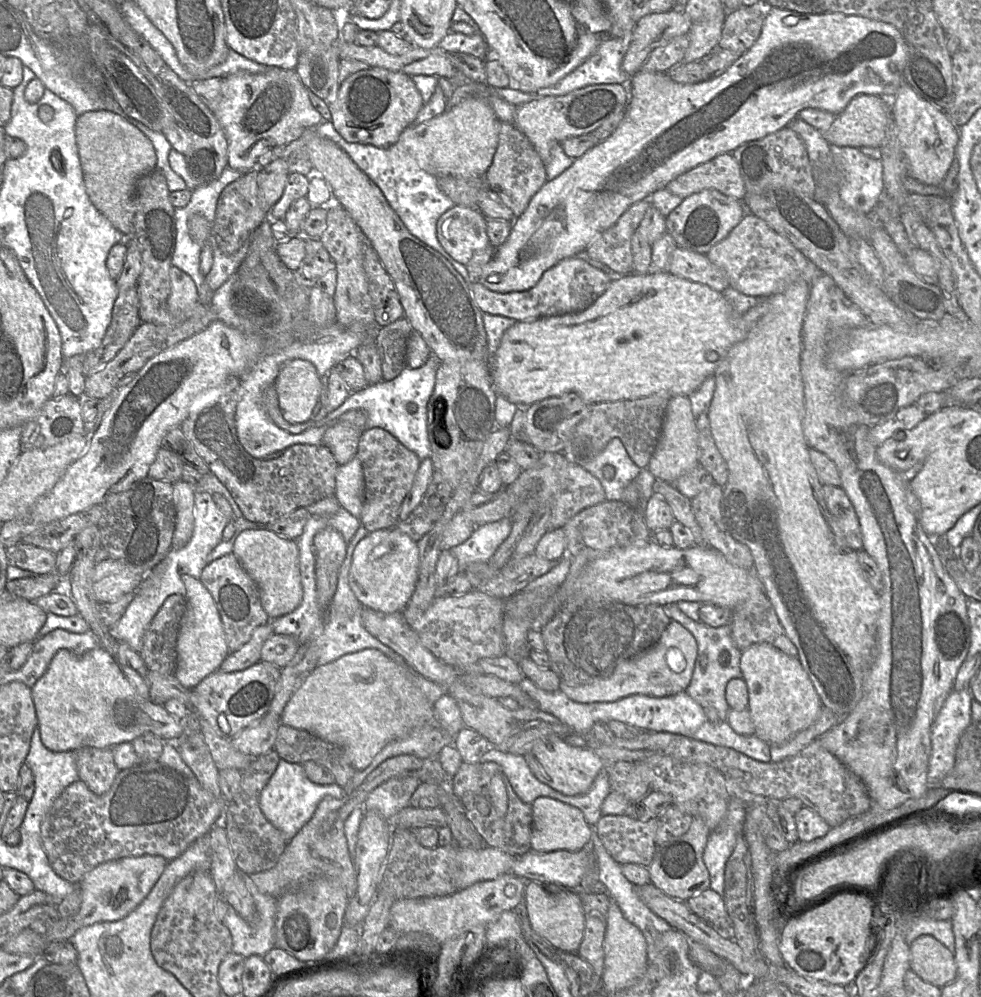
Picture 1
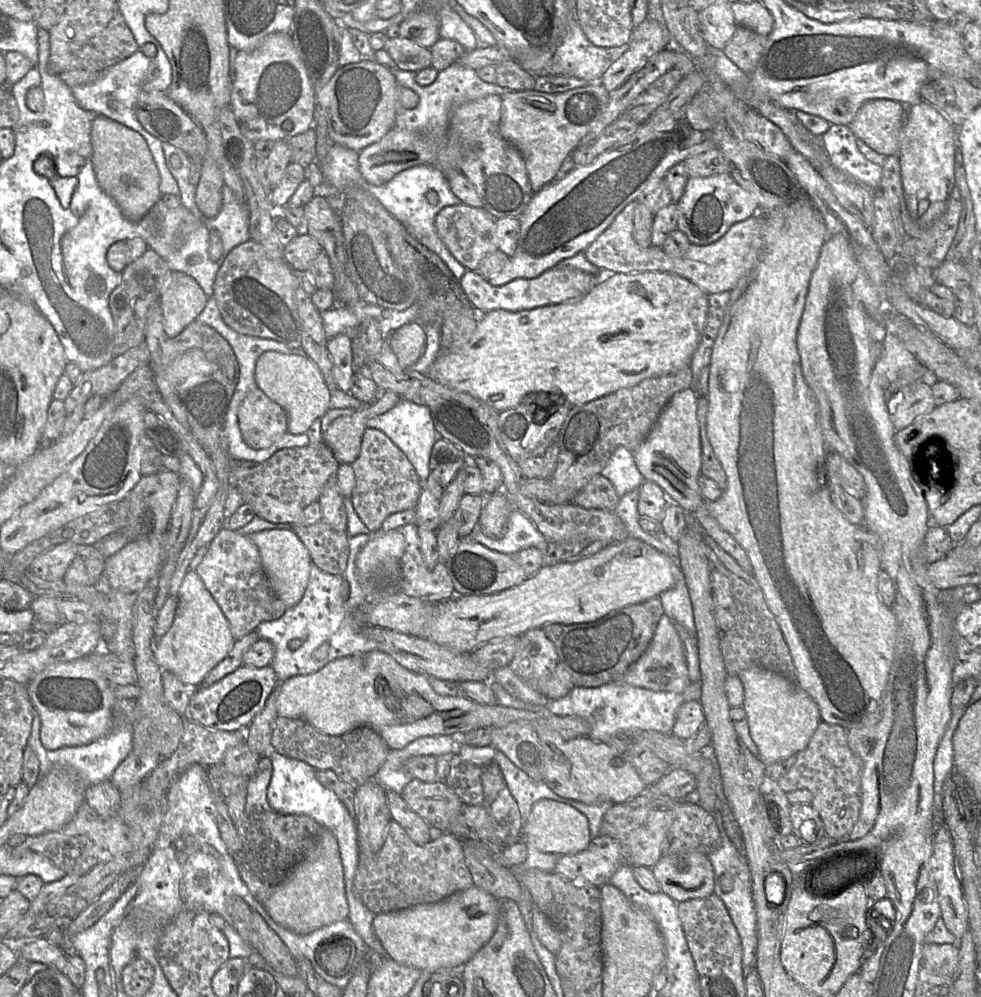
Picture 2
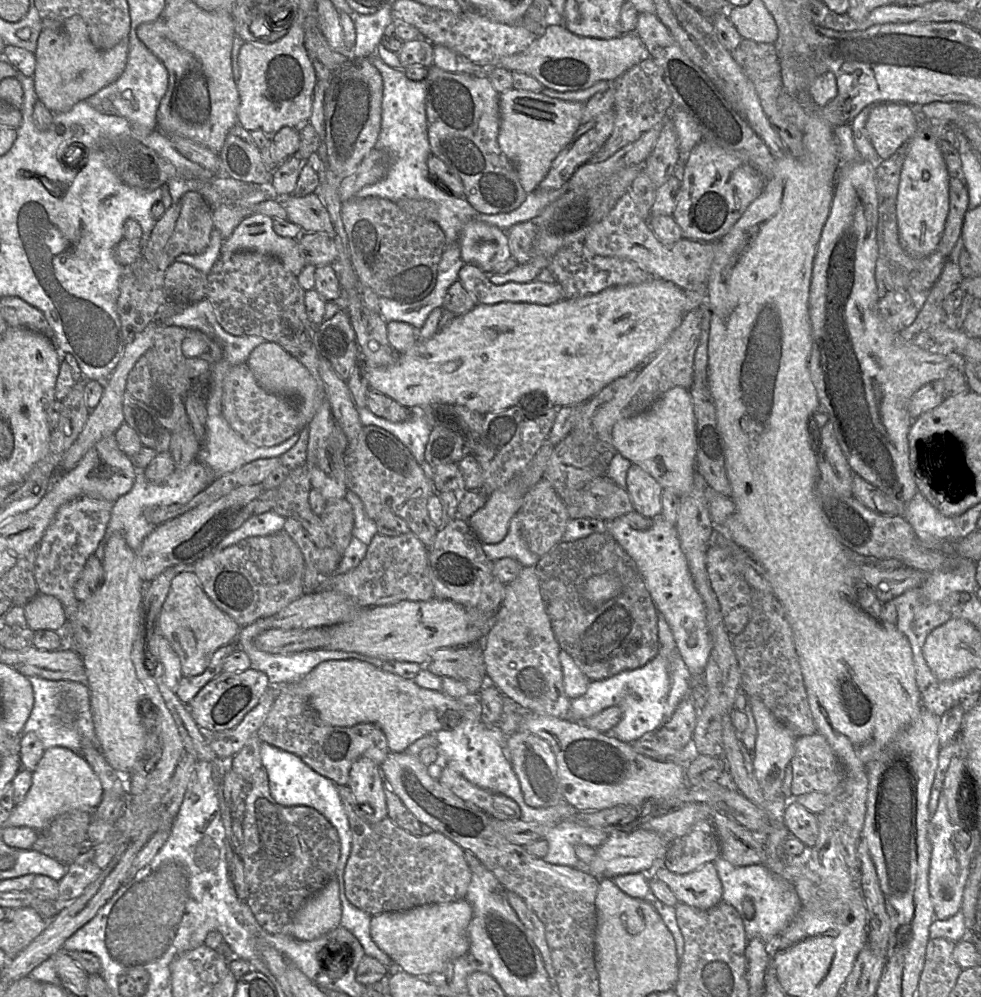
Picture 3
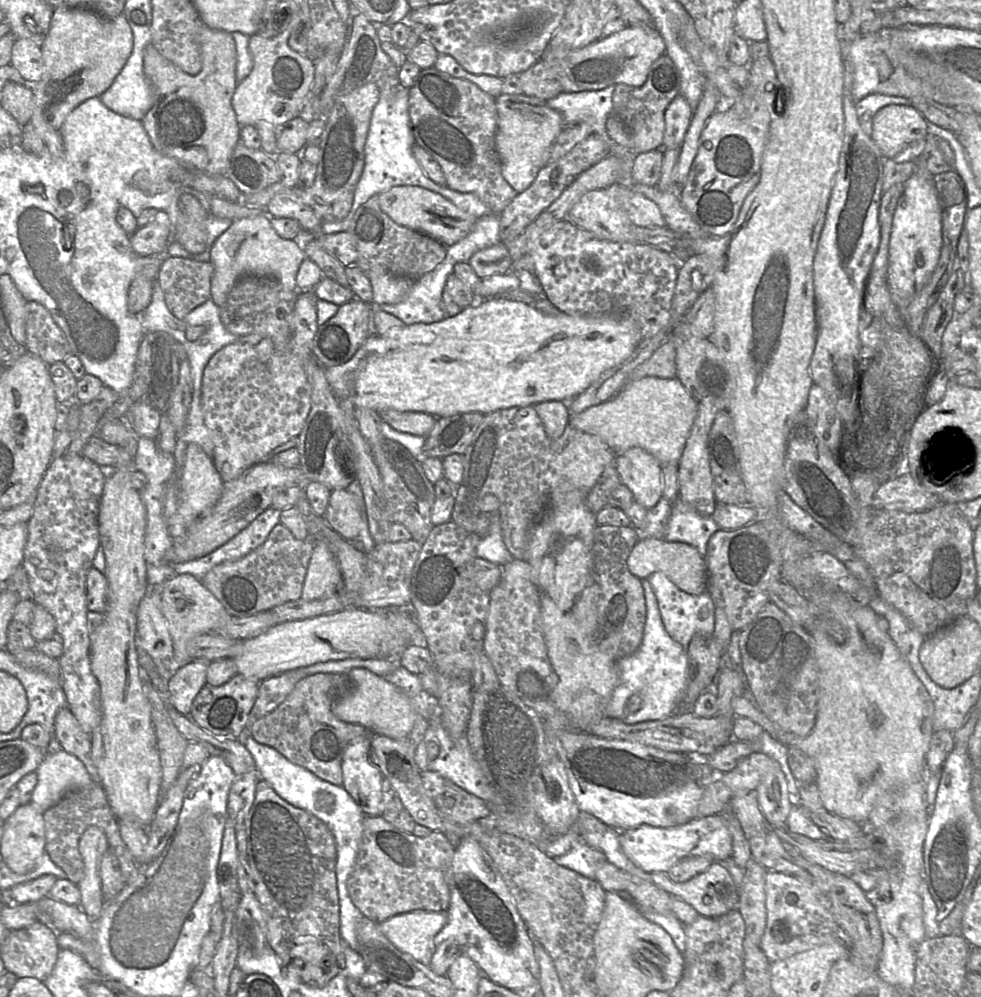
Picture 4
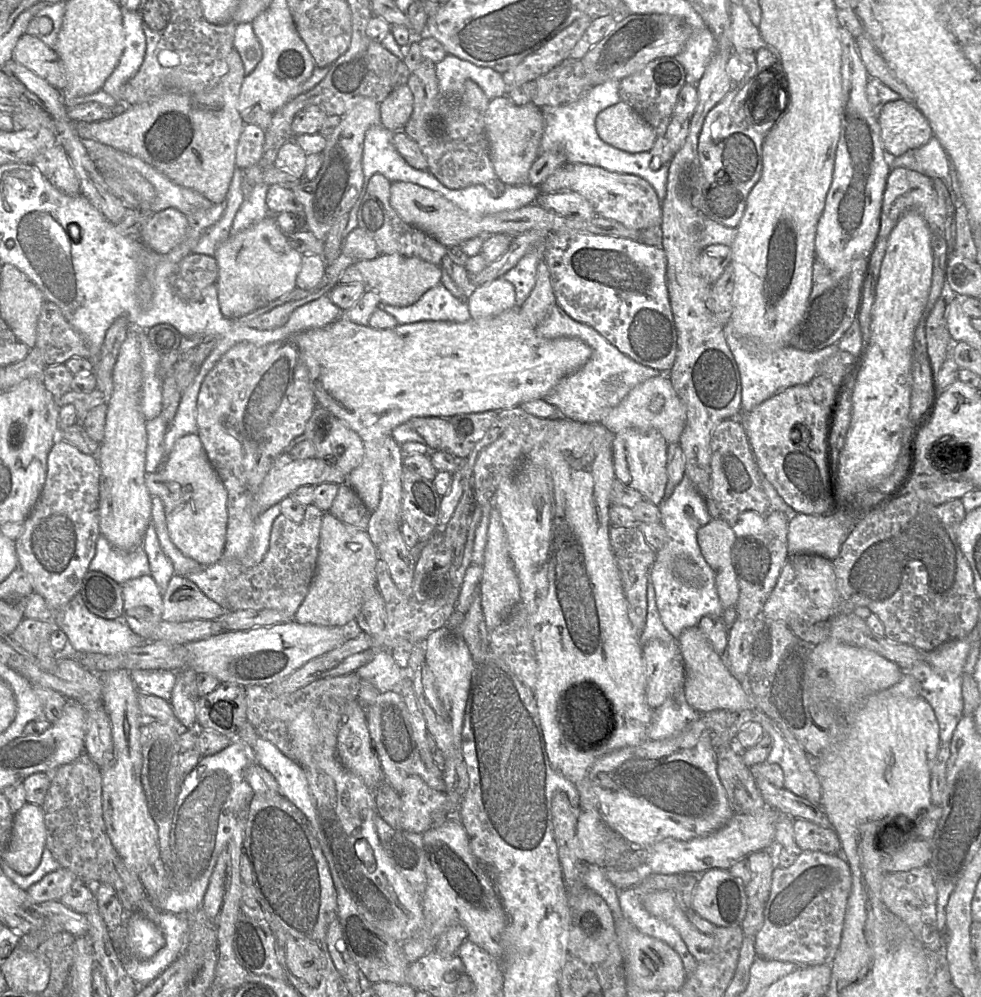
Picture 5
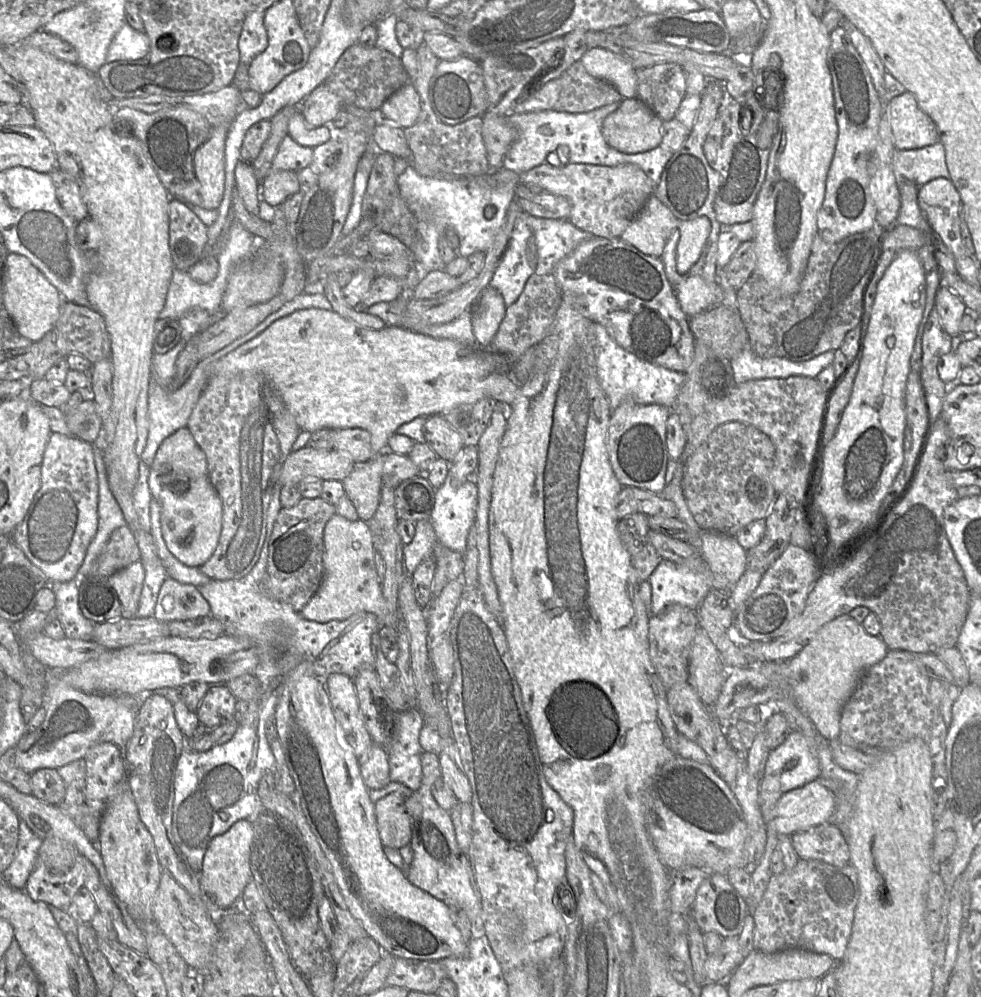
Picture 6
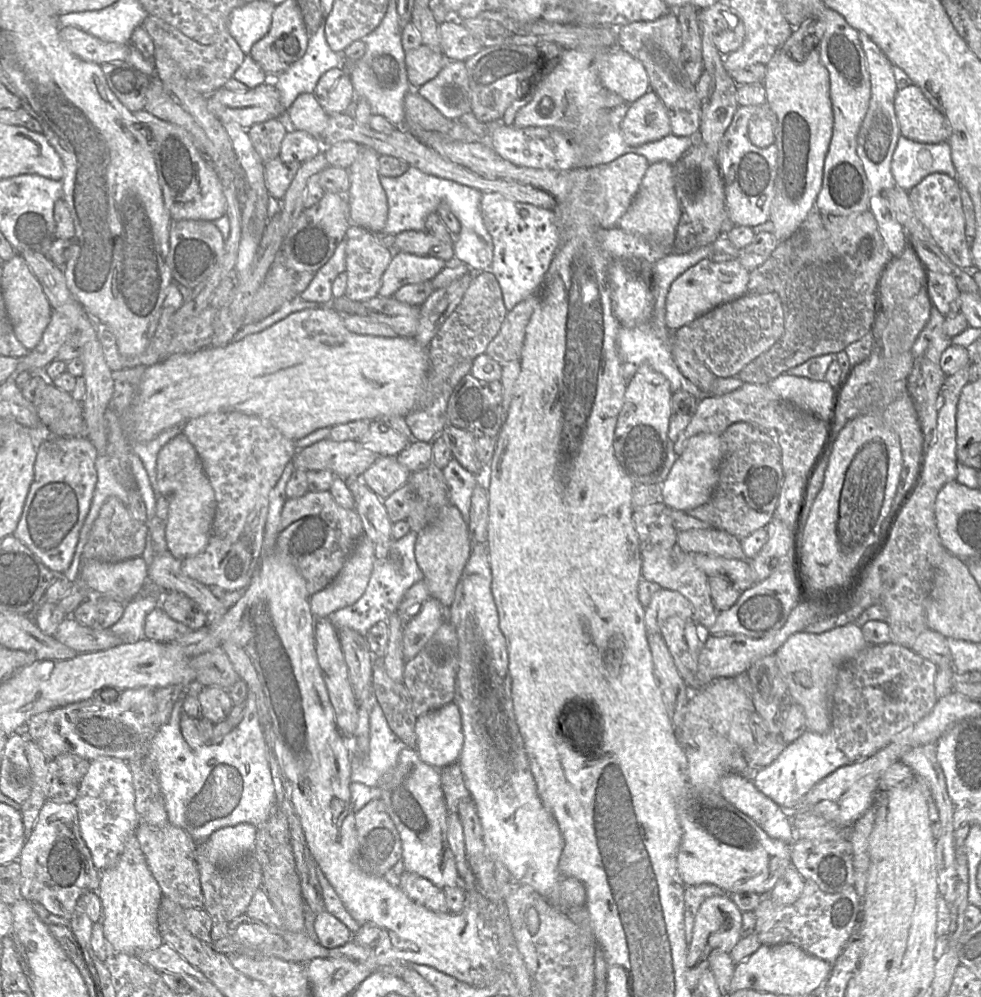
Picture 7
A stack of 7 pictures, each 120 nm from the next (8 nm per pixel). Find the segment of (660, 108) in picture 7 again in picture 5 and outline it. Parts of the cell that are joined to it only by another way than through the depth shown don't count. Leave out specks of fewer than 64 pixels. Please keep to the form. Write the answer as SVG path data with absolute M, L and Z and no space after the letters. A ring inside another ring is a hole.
M624 101L598 114L596 130L605 143L629 153L650 151L657 140L654 128Z

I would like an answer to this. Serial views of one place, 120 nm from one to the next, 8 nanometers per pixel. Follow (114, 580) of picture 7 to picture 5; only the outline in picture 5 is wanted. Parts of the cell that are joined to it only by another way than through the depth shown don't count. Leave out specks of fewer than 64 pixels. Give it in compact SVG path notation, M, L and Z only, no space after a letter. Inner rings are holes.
M151 575L130 579L121 585L123 618L145 641L162 620L163 600Z

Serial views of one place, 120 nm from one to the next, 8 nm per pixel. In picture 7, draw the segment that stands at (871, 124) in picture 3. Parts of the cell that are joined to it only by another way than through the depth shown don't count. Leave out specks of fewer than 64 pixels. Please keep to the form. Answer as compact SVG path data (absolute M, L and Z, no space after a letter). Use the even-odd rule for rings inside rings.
M911 84L898 90L894 108L900 135L929 144L941 143L950 138L952 127L949 121L929 102L917 85Z

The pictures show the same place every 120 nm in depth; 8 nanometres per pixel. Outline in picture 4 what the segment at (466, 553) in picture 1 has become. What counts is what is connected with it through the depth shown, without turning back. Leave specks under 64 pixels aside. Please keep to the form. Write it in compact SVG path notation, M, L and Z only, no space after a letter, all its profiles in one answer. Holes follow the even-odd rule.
M497 512L489 513L490 530L485 536L479 537L476 555L478 558L503 566L512 562L515 558L503 541L500 514Z

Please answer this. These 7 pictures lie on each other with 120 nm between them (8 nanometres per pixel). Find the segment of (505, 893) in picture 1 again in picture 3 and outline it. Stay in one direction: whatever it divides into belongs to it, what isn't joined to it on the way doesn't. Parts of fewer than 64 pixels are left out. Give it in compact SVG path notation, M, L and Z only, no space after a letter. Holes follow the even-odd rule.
M463 898L449 903L423 905L410 910L372 916L370 935L399 970L425 978L443 970L448 963L468 952L467 928L471 918L472 907Z

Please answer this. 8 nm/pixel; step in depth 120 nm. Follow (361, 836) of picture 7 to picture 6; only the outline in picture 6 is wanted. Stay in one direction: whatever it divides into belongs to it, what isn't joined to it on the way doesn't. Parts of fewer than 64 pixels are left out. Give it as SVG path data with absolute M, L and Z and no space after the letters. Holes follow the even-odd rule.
M405 785L397 790L375 802L375 814L383 847L400 849L410 843L412 837L411 817L405 802L413 790Z

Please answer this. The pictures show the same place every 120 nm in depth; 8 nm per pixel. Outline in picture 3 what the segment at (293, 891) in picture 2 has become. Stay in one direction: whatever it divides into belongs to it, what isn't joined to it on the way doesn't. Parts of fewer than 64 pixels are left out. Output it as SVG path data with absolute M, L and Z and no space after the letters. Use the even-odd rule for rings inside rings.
M336 877L307 899L290 923L290 934L313 940L340 926L342 916L339 883Z

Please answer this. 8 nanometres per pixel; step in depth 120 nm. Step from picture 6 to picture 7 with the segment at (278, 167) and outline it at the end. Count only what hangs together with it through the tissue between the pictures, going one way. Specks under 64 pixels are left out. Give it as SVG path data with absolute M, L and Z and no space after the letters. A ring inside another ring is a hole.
M289 127L279 152L279 157L285 162L304 162L314 158L323 150L319 140L305 131Z

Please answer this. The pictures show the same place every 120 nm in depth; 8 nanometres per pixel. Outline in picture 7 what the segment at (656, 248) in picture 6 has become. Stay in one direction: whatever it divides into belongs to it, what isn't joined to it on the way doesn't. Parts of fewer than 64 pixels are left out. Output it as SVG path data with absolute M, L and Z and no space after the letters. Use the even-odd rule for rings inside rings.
M660 161L649 165L641 181L639 190L629 209L619 221L618 227L627 233L643 236L660 246L671 246L673 251L673 244L680 215L680 205L674 187L673 164L666 161Z

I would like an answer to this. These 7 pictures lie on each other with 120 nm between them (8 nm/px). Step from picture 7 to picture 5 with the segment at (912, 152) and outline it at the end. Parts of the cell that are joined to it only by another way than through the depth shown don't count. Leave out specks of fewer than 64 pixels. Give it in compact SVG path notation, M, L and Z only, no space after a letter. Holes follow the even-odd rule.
M932 137L927 144L914 149L914 157L920 166L919 173L932 178L948 179L949 161L938 139Z

